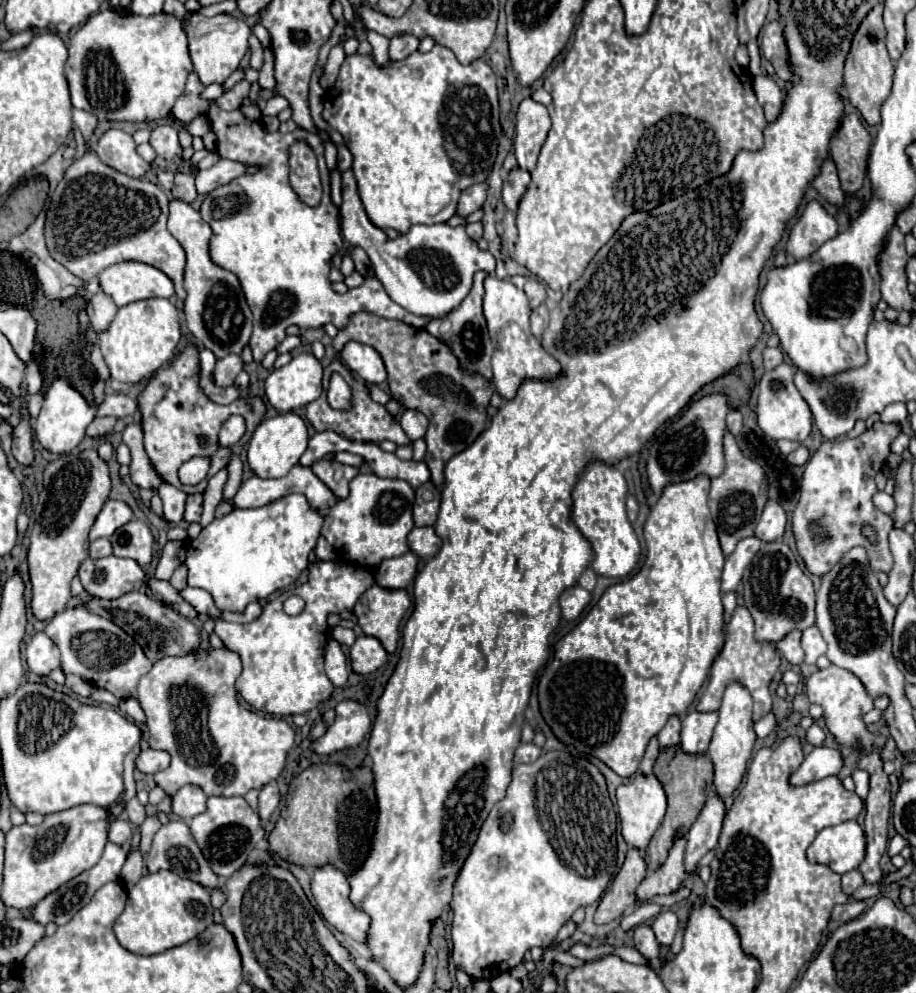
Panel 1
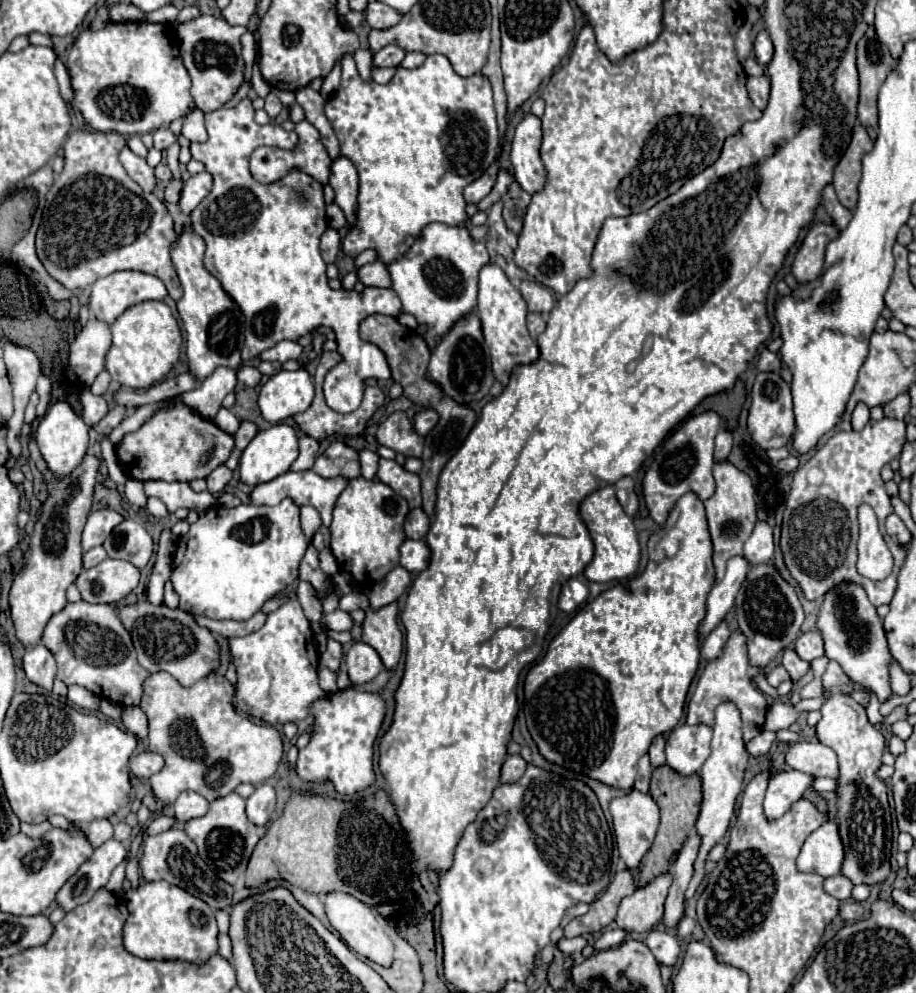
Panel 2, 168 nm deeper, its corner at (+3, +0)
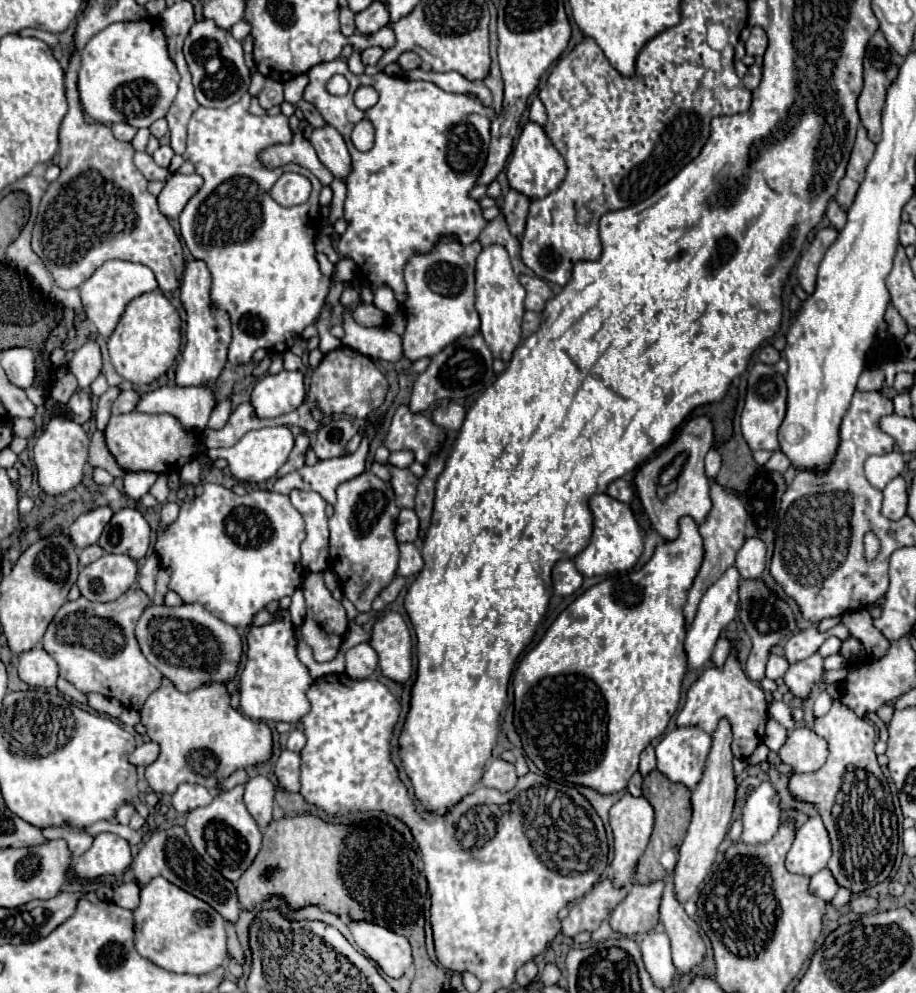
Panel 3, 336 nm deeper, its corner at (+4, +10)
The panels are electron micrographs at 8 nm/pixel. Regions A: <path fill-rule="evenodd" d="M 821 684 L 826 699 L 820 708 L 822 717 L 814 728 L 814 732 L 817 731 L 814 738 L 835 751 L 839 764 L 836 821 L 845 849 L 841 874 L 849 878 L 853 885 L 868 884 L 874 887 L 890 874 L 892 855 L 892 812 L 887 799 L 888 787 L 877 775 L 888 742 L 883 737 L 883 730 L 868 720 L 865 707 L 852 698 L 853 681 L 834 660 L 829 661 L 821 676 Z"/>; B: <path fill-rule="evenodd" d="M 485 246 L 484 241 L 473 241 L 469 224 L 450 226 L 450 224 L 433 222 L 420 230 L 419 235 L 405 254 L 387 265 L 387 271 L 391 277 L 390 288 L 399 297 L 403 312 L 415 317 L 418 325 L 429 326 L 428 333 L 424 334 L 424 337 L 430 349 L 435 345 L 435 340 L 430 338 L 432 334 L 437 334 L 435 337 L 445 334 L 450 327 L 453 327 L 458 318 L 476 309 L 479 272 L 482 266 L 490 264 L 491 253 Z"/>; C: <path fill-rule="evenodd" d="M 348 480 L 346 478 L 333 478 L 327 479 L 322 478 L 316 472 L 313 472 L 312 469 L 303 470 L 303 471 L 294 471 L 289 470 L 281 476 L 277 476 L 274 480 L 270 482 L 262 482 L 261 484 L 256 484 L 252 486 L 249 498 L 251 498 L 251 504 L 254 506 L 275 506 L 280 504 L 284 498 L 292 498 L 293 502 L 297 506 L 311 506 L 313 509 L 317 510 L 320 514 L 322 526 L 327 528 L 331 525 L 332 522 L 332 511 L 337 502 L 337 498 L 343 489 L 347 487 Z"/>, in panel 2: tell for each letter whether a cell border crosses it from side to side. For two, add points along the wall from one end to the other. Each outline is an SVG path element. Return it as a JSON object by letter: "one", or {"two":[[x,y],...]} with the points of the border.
{"A":"one","B":"one","C":"one"}

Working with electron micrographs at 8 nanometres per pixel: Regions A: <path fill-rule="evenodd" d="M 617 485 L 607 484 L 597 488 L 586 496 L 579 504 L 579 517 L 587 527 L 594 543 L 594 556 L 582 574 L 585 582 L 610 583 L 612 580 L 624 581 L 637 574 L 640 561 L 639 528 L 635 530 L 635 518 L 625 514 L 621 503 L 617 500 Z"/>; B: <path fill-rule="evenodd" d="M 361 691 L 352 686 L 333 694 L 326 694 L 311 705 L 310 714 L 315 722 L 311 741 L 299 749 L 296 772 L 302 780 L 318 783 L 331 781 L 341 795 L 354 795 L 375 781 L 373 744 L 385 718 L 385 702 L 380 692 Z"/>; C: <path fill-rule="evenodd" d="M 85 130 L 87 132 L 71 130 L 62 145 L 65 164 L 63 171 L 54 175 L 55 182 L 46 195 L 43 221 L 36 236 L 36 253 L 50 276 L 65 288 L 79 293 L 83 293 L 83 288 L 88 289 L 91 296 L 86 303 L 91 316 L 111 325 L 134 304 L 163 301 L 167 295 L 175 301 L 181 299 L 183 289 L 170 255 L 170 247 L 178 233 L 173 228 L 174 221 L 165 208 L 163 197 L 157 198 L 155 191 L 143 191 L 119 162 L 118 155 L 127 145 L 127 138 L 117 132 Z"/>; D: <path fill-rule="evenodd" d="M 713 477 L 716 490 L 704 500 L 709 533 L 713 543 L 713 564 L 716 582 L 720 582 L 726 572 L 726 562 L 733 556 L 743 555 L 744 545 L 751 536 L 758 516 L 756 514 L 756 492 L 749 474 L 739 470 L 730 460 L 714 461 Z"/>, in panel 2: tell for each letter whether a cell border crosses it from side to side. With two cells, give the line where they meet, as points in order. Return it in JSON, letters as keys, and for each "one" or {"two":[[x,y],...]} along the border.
{"A":"one","B":"one","C":{"two":[[87,288],[99,277],[112,271],[134,269],[156,275],[164,283],[168,294]]},"D":"one"}

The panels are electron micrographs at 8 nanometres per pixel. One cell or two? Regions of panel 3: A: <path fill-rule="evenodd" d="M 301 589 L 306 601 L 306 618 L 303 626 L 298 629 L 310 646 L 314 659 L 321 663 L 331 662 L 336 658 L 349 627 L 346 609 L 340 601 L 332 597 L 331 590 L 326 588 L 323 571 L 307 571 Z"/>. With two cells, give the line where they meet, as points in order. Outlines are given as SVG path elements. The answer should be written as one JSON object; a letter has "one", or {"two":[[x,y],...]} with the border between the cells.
{"A":"one"}

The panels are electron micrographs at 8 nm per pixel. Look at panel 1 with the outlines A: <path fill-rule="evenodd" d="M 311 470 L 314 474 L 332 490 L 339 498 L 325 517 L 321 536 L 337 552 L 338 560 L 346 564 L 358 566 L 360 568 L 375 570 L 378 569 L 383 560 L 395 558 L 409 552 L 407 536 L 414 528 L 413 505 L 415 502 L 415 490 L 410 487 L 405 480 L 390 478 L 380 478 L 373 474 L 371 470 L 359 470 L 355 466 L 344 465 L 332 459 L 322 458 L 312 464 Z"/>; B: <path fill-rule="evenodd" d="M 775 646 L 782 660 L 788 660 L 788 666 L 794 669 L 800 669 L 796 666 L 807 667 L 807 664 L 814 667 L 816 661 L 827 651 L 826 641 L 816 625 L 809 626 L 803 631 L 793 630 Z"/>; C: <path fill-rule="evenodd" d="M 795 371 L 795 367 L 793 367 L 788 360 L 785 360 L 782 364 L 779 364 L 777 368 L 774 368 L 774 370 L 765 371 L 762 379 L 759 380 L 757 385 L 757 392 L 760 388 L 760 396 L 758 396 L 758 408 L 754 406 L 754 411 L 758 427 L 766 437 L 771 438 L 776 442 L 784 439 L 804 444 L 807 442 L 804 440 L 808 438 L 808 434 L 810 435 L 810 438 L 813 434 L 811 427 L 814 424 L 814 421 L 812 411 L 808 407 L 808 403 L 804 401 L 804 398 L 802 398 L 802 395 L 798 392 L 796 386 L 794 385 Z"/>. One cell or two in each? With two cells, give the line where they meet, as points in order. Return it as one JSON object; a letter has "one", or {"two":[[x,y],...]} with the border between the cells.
{"A":{"two":[[360,470],[349,482],[347,495],[339,499]]},"B":{"two":[[801,631],[800,644],[804,653],[802,661],[804,665]]},"C":"one"}

